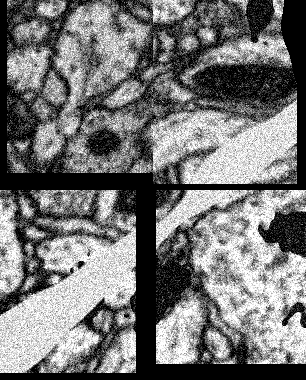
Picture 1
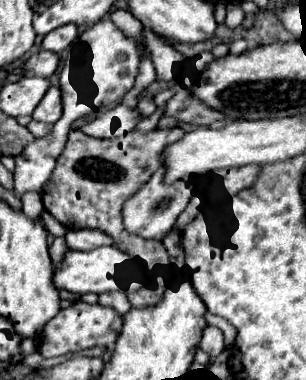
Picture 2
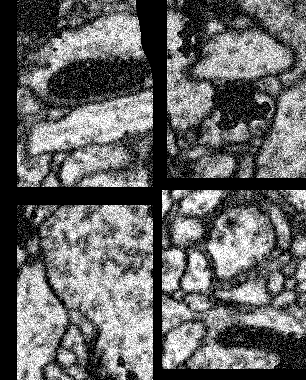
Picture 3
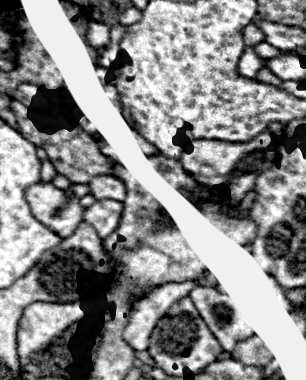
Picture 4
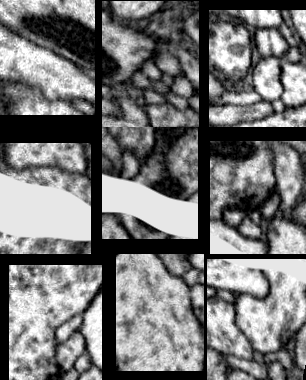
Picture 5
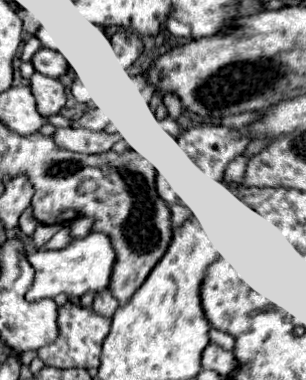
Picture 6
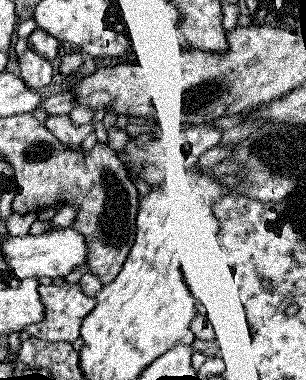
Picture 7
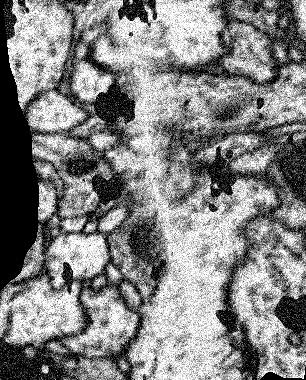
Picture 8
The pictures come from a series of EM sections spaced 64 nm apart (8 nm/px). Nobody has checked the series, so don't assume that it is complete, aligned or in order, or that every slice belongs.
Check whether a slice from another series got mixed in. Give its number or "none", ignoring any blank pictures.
4

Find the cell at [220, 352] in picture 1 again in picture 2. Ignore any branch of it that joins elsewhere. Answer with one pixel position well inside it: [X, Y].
[212, 342]

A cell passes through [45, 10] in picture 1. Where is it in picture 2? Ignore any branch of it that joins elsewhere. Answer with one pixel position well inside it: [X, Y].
[60, 39]

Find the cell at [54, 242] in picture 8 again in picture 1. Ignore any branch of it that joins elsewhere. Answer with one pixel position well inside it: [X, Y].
[74, 255]

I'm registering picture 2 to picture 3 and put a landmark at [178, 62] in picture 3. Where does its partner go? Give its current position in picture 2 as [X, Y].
[26, 276]

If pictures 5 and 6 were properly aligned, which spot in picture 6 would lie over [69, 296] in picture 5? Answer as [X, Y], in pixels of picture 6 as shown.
[225, 304]

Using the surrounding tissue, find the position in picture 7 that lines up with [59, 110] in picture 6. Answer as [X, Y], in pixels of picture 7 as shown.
[45, 90]

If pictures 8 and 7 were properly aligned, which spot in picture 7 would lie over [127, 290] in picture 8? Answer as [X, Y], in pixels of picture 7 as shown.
[92, 278]

